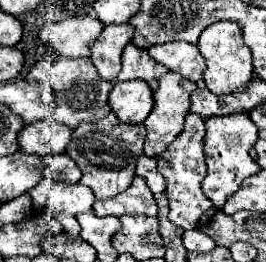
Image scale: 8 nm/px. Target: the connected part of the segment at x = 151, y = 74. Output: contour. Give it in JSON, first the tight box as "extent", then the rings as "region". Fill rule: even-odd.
{"extent":[119,43,167,91],"region":[[[129,43],[123,51],[123,69],[119,73],[119,81],[131,81],[131,79],[143,79],[151,85],[155,91],[159,87],[159,77],[167,73],[167,67],[157,63],[149,57],[147,49],[139,49],[133,43]]]}

